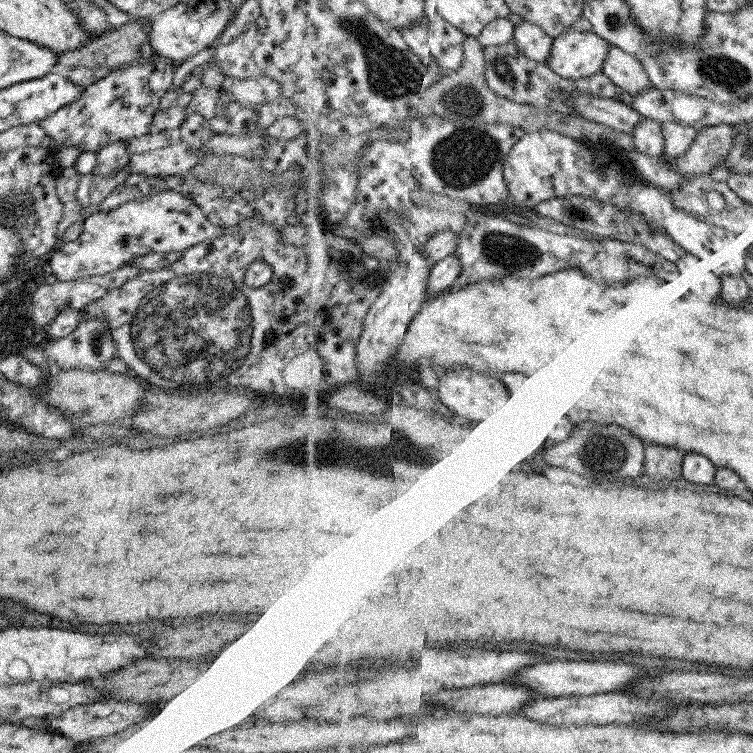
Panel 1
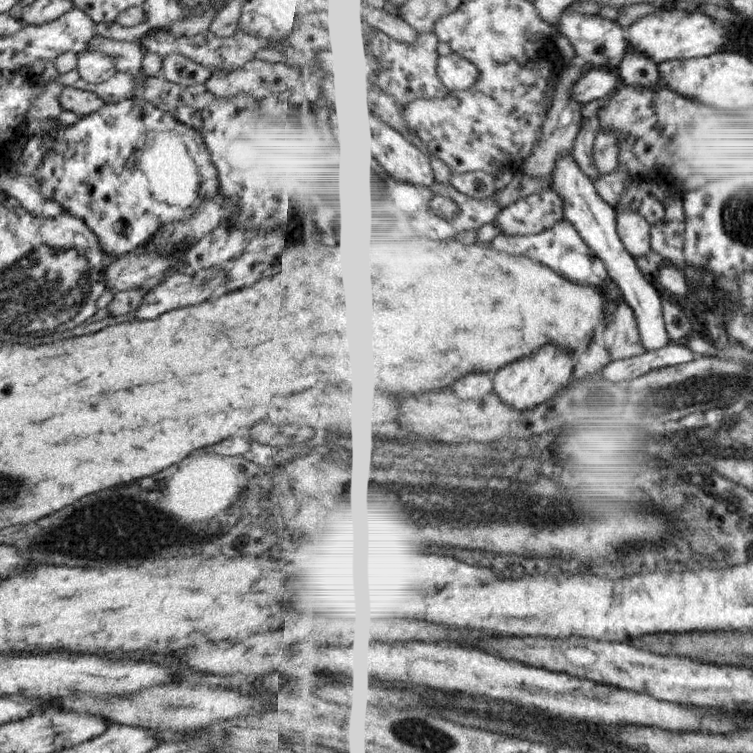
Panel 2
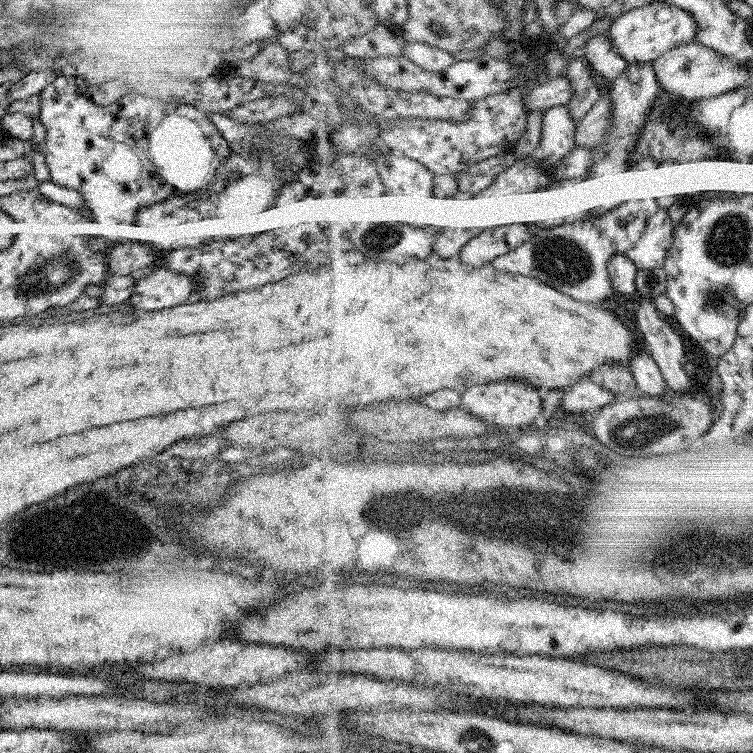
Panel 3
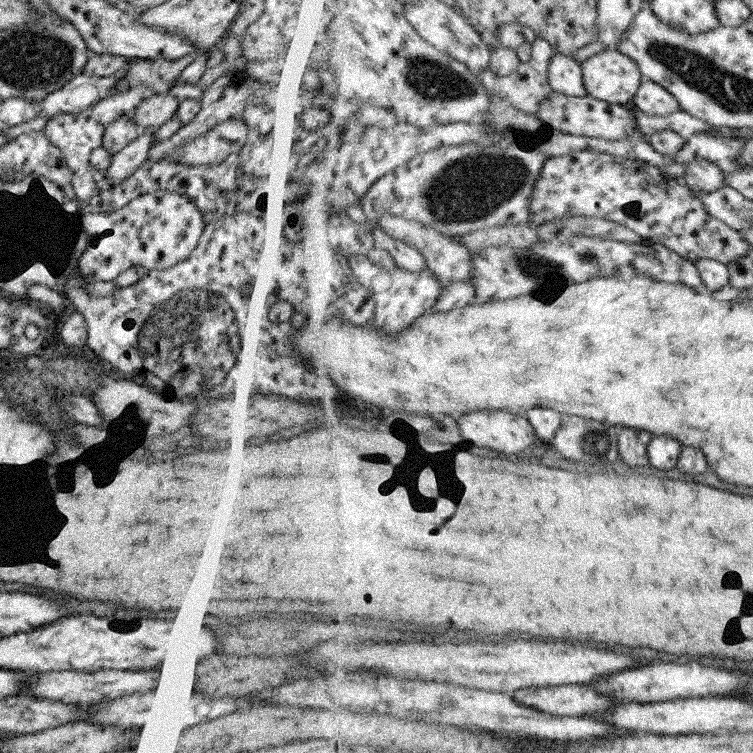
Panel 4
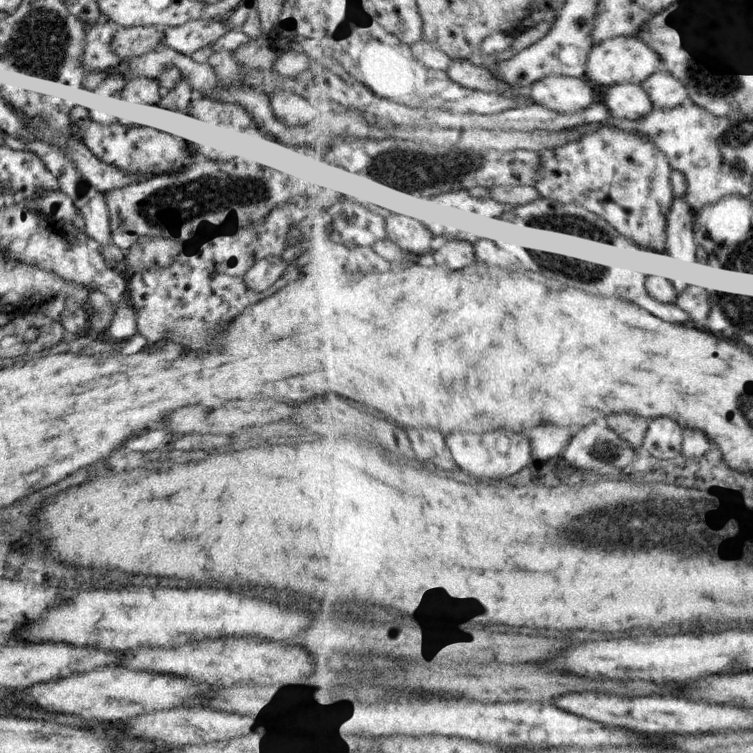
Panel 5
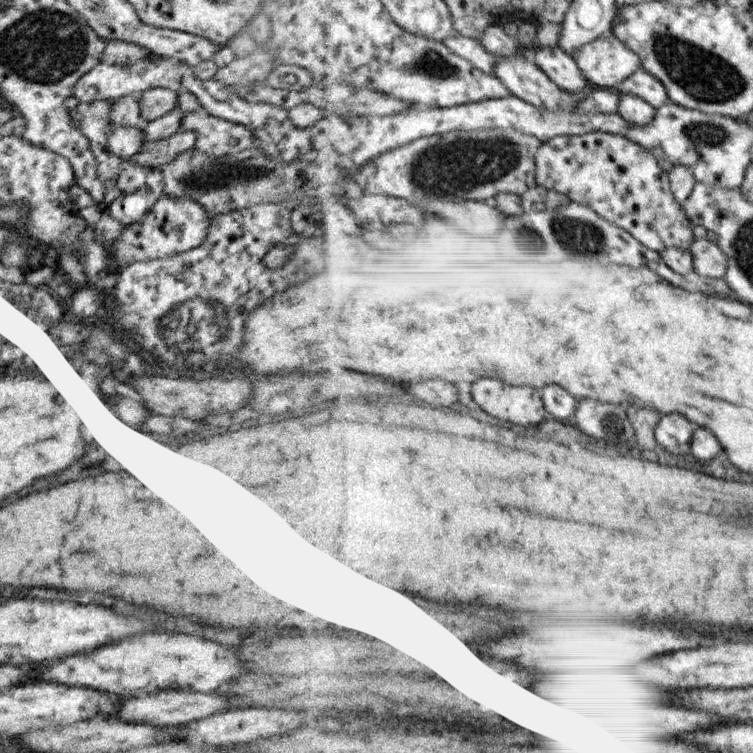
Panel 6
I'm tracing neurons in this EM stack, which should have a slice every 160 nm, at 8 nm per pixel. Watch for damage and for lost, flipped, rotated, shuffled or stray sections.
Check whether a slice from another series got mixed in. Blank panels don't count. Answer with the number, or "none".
none

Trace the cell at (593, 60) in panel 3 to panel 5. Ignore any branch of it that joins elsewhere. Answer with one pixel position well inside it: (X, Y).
(628, 101)

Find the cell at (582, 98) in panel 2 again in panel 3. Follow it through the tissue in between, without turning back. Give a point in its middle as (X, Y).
(550, 94)

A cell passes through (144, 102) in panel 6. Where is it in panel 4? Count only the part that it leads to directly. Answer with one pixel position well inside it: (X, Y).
(153, 112)

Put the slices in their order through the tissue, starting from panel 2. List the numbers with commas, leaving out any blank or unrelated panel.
2, 3, 5, 6, 4, 1

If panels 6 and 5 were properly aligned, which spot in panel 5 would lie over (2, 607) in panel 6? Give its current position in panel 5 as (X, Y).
(6, 597)

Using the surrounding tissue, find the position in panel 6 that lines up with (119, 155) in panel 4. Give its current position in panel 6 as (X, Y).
(134, 149)

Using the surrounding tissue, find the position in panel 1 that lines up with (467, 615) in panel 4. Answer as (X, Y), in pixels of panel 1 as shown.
(449, 618)

